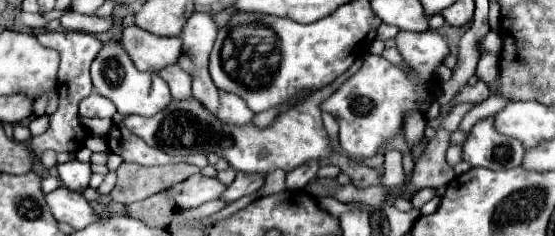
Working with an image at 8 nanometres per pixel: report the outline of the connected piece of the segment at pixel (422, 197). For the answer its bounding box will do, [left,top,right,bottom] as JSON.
[411,187,437,209]

